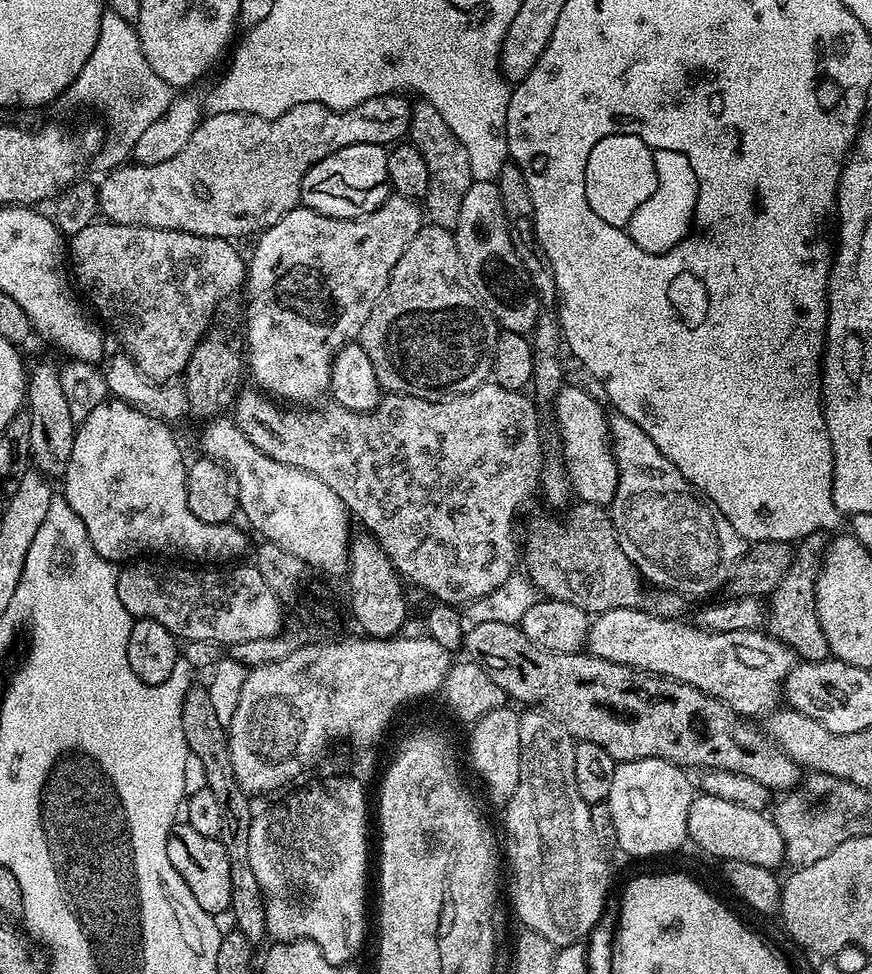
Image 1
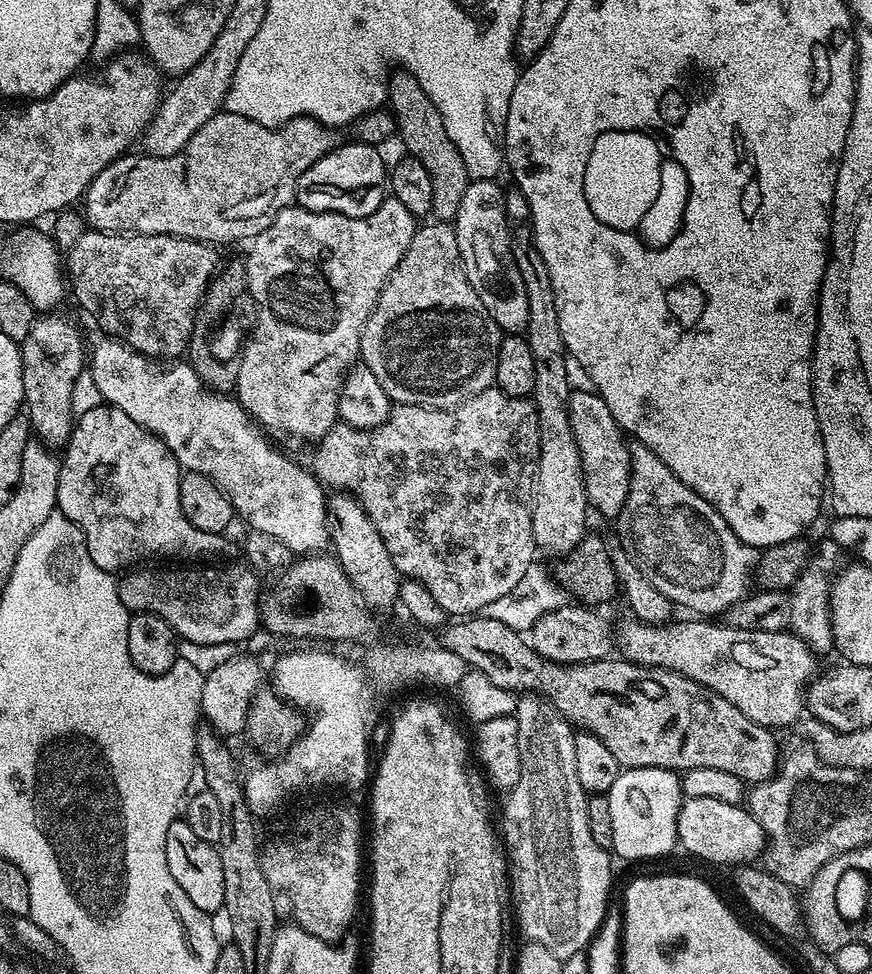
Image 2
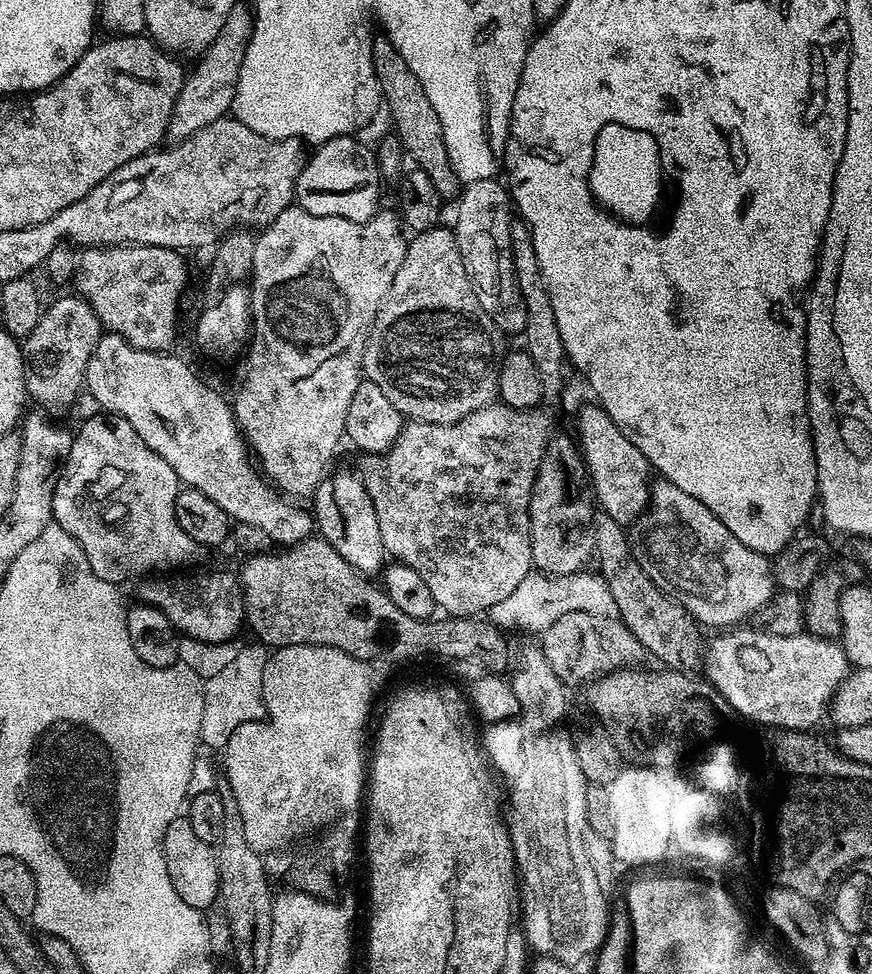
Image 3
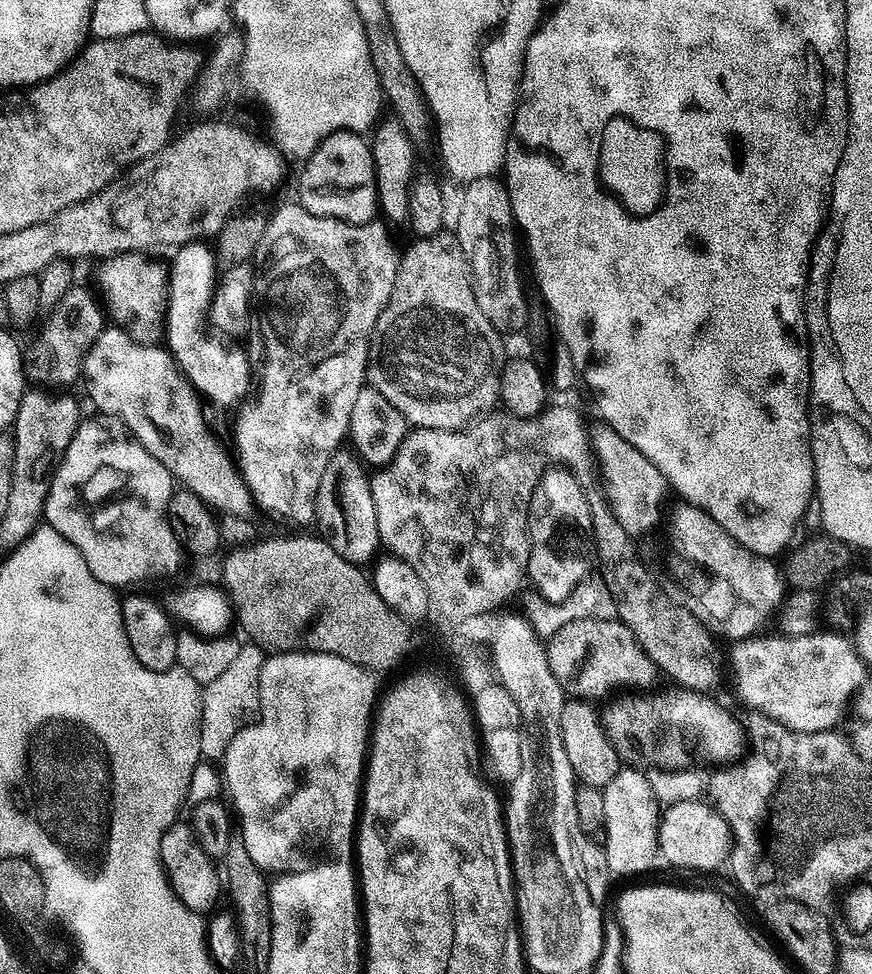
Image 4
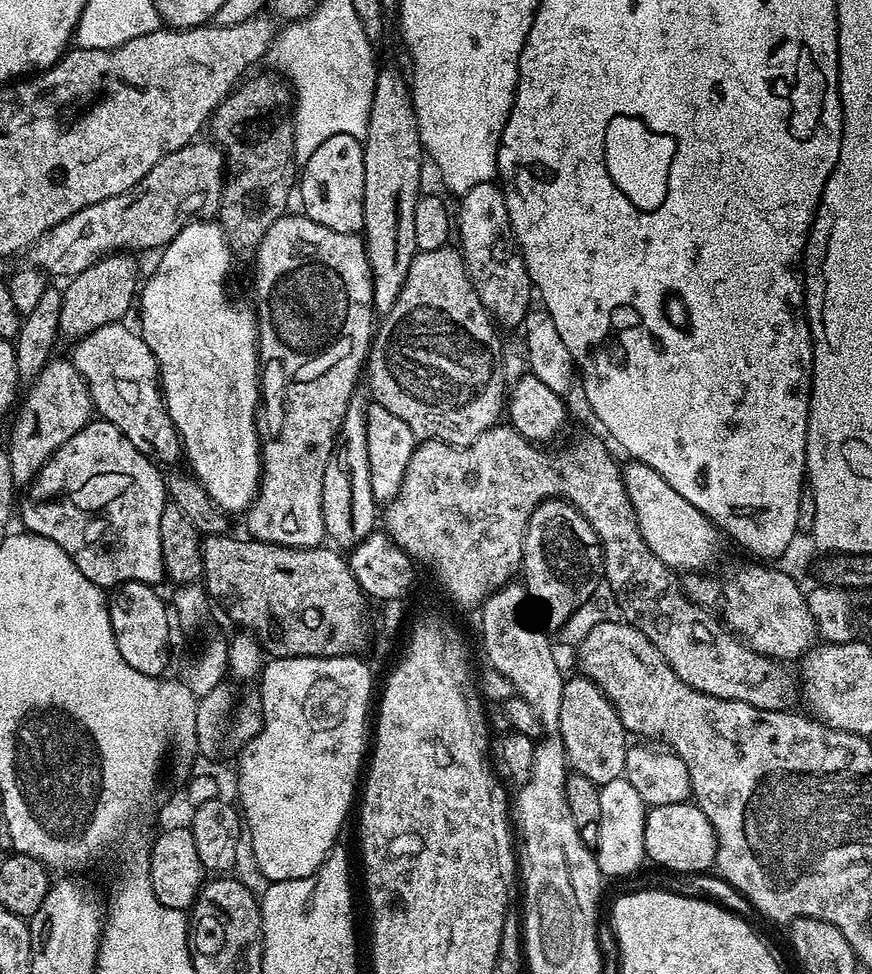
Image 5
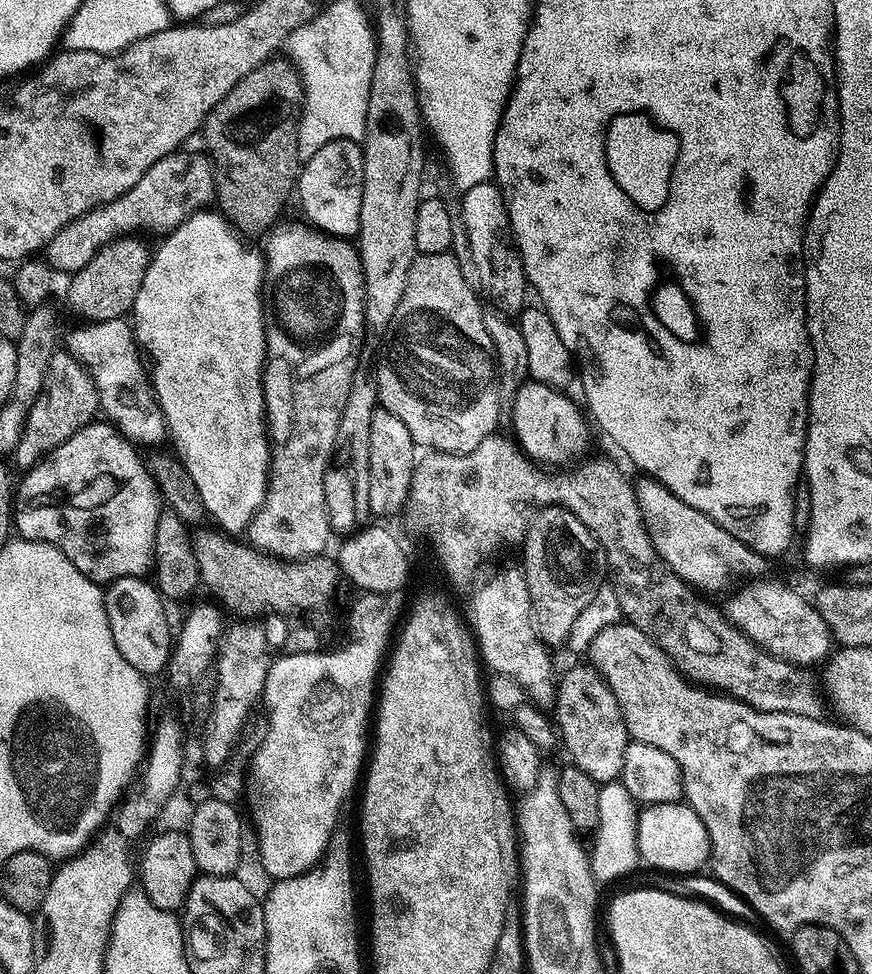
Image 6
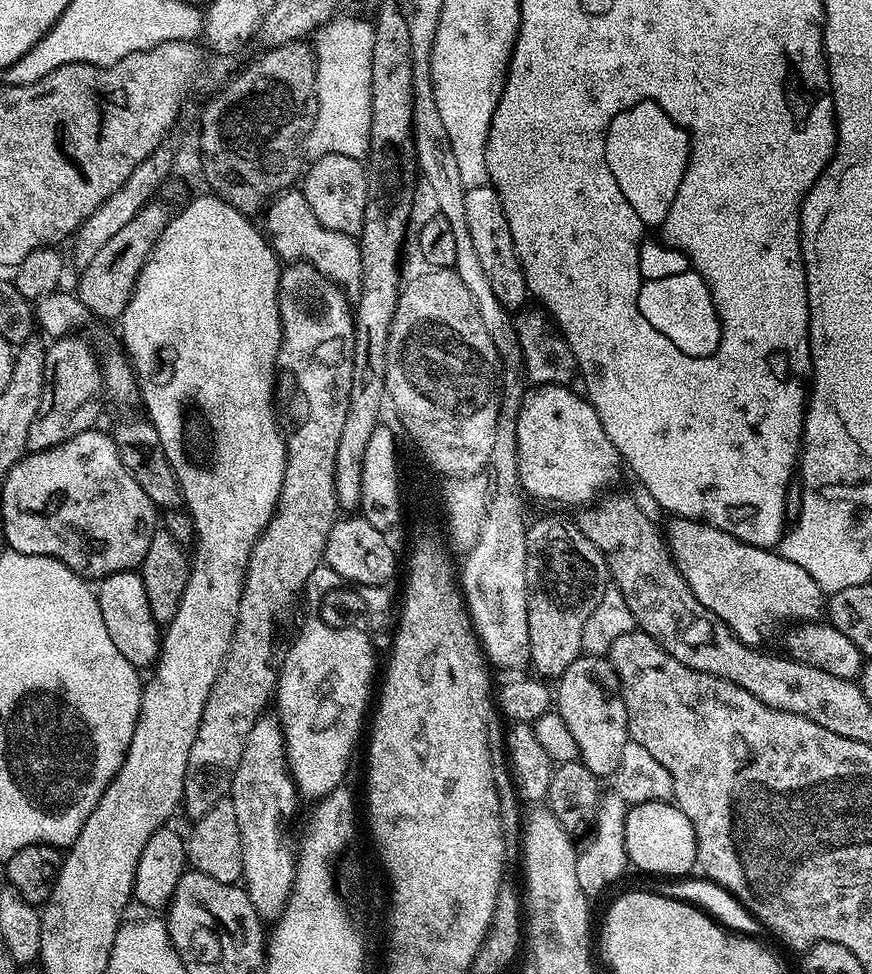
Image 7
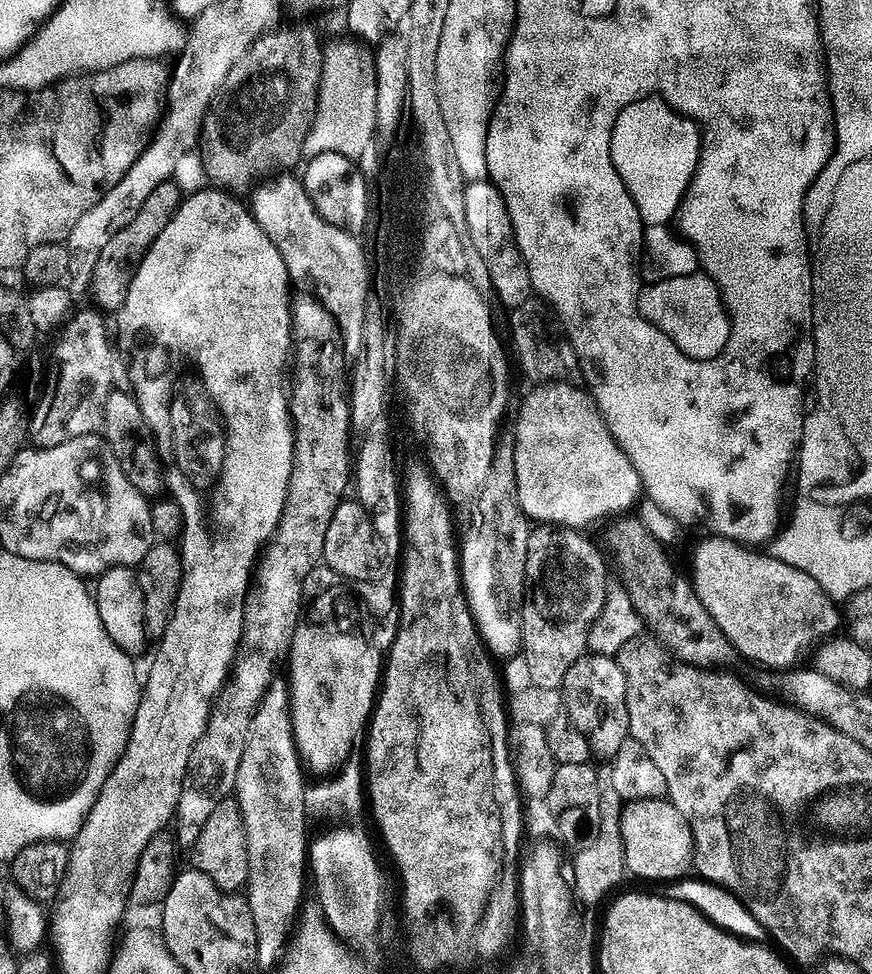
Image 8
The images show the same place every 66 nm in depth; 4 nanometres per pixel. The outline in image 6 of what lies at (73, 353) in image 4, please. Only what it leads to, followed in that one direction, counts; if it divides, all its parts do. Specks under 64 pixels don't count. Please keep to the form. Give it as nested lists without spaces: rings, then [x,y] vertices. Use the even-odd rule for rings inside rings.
[[[125,234],[118,240],[111,240],[90,258],[90,262],[86,262],[86,266],[71,273],[68,300],[80,318],[88,322],[119,320],[131,313],[150,259],[150,248],[135,239],[138,239],[135,235]]]

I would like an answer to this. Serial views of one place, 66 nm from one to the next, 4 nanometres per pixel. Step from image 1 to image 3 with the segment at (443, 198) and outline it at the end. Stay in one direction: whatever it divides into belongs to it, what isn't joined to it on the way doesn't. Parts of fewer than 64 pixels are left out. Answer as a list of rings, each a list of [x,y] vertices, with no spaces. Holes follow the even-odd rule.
[[[383,34],[373,39],[372,65],[380,79],[380,95],[386,105],[386,112],[388,108],[392,115],[392,124],[396,127],[395,135],[411,163],[423,170],[430,182],[434,182],[434,190],[438,190],[440,197],[455,197],[461,191],[462,185],[456,177],[454,166],[450,166],[450,154],[446,154],[446,142],[442,138],[442,122],[438,122],[438,114],[434,114],[434,106],[430,106],[426,90],[422,90],[422,82],[418,82],[414,70],[406,66],[406,58],[398,54],[396,47]]]

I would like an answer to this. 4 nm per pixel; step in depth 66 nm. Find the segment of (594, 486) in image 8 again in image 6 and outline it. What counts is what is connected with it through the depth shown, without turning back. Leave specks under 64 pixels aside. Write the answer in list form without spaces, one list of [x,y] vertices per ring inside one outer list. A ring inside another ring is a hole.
[[[526,382],[518,390],[513,402],[513,420],[510,428],[512,432],[516,431],[515,443],[524,455],[537,465],[568,464],[571,460],[578,459],[588,448],[589,421],[581,405],[576,405],[570,397],[563,396],[564,394],[561,389],[551,388],[548,384]]]

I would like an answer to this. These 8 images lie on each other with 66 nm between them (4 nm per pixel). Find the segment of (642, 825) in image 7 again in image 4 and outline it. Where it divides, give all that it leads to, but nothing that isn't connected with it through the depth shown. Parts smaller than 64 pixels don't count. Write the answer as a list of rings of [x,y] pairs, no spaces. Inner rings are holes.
[[[700,798],[669,804],[663,809],[660,826],[656,829],[656,843],[662,860],[676,868],[693,868],[696,872],[708,872],[729,859],[728,826],[722,817],[714,814],[713,805]]]

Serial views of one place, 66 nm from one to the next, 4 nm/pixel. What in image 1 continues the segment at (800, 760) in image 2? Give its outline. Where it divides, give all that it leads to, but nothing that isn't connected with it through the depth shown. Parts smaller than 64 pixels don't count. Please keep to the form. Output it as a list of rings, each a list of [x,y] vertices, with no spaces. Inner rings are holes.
[[[812,772],[801,781],[799,788],[785,793],[779,799],[781,801],[775,803],[772,817],[782,834],[785,859],[790,864],[792,862],[793,867],[812,865],[834,850],[839,843],[856,836],[846,830],[844,818],[838,812],[838,796],[834,794],[842,792],[842,786],[850,785],[851,783],[844,779]]]

